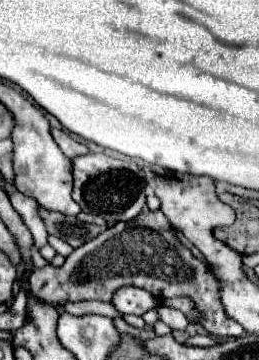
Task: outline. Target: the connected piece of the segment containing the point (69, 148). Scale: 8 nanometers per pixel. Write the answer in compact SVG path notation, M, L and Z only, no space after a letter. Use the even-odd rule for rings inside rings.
M51 129L51 135L55 139L55 143L61 147L61 151L69 157L69 159L75 159L79 155L87 155L89 149L83 145L83 143L77 143L75 139L71 139L65 131L59 131L59 129Z

